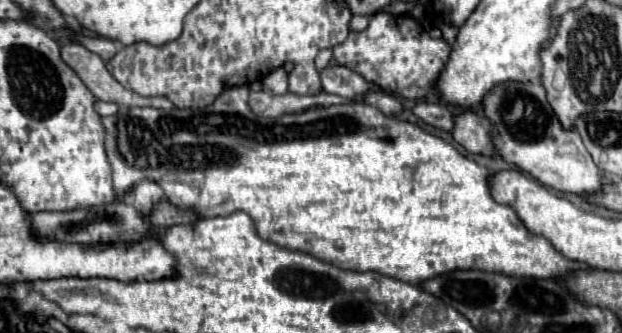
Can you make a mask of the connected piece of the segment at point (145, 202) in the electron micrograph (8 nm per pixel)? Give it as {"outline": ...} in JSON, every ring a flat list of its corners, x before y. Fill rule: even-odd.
{"outline":[[144,179,140,181,136,187,134,187,134,207,140,211,140,213,148,213,150,207,160,201,164,197,164,191,162,187,152,181,152,179]]}

